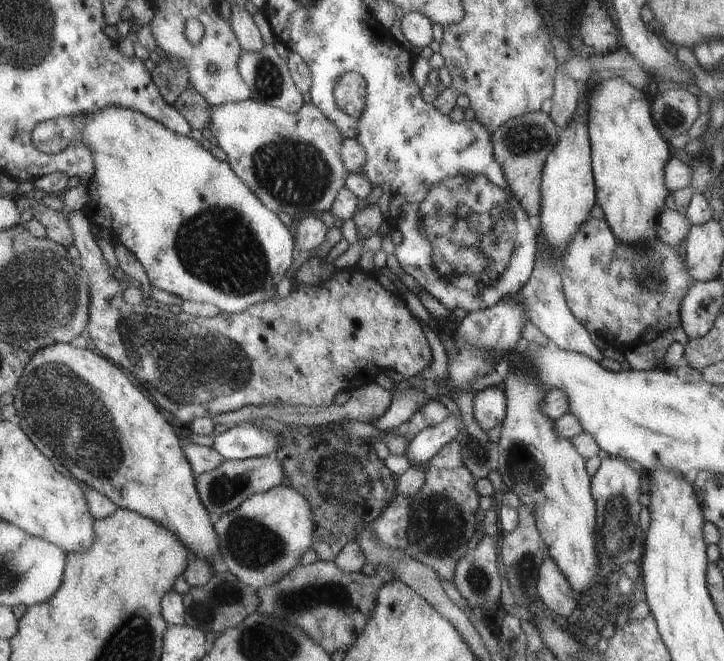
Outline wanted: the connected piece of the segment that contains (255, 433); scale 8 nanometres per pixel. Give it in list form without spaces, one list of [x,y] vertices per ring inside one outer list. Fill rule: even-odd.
[[[243,423],[215,435],[212,448],[224,459],[244,460],[270,456],[279,444],[279,436],[268,429]]]

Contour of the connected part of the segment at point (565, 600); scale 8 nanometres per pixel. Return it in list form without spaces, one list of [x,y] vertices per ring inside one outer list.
[[[551,556],[539,568],[537,596],[554,614],[569,618],[576,609],[577,594]]]

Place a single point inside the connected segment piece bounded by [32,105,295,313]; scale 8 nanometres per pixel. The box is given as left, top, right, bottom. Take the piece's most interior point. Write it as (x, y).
(201, 233)

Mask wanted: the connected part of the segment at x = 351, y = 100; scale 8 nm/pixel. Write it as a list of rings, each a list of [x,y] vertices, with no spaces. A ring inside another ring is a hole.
[[[345,72],[335,80],[333,95],[346,114],[360,118],[367,99],[365,78],[357,72]]]

